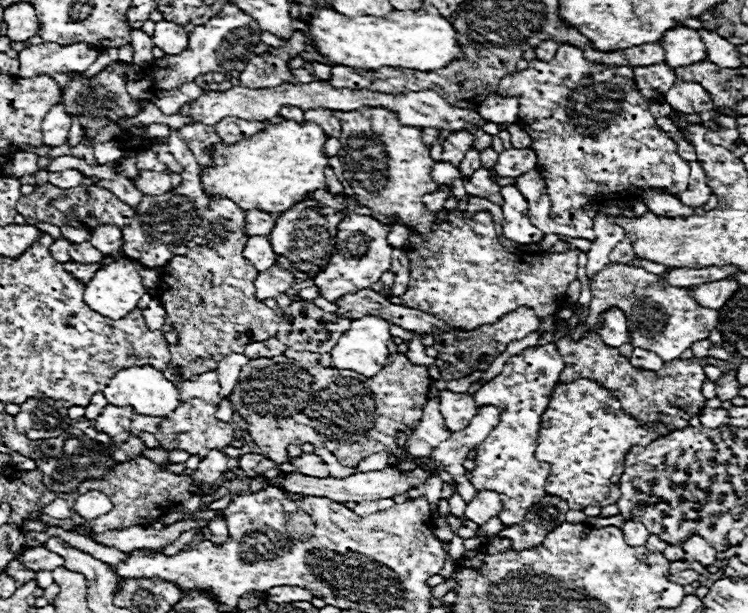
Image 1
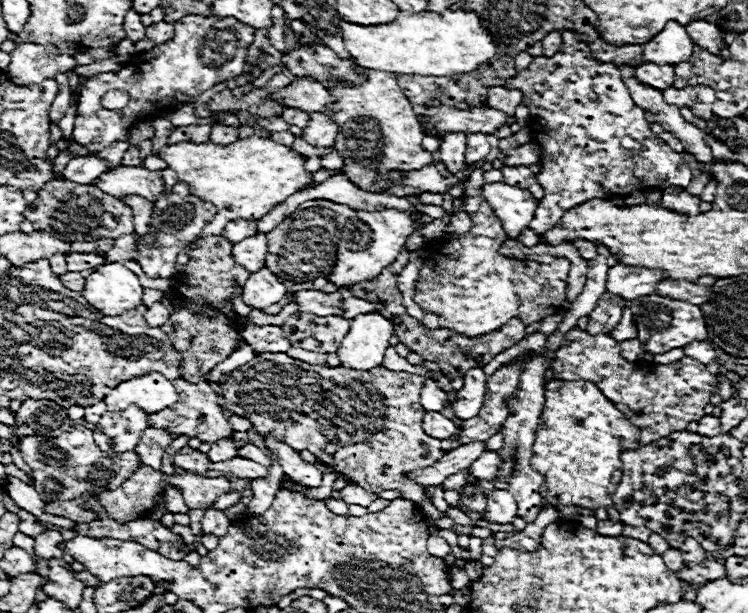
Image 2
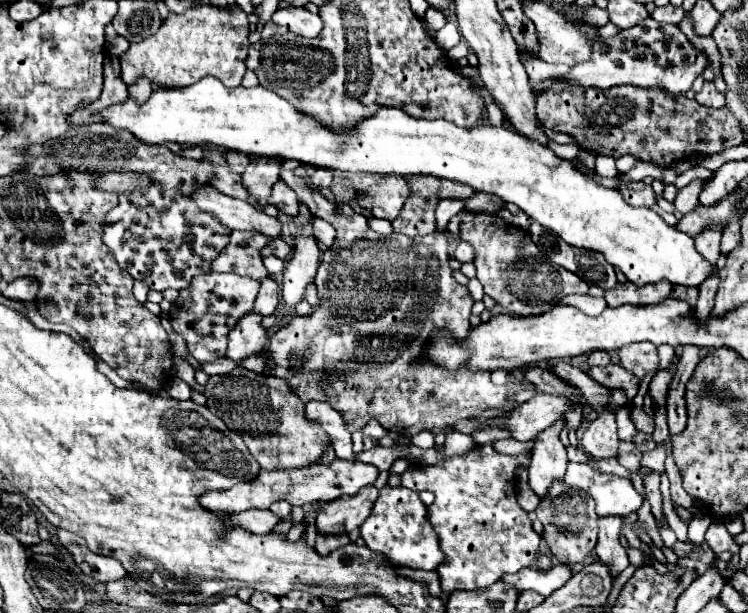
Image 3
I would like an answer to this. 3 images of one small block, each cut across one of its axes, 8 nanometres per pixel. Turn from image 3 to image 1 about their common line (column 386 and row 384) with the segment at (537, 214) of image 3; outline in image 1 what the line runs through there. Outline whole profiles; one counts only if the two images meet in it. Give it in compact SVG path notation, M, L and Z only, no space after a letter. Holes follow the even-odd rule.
M132 366L132 368L120 370L104 388L104 396L108 404L132 406L138 414L144 414L144 416L166 416L174 412L178 406L178 390L174 382L166 380L164 374L152 366Z

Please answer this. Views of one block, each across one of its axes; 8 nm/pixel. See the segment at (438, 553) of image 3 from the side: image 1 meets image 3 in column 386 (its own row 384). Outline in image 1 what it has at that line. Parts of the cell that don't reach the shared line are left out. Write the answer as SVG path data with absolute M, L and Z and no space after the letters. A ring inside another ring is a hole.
M554 344L526 348L522 354L512 356L502 374L484 384L476 394L474 400L478 402L478 410L482 406L496 406L500 412L498 426L486 436L482 446L476 446L474 464L476 468L470 470L476 490L494 490L502 498L502 514L498 518L502 524L512 526L522 522L528 508L534 504L534 498L540 498L546 486L546 478L550 476L550 466L546 462L538 462L534 456L536 438L540 430L542 414L550 402L550 394L556 384L560 384L564 360L558 354Z

